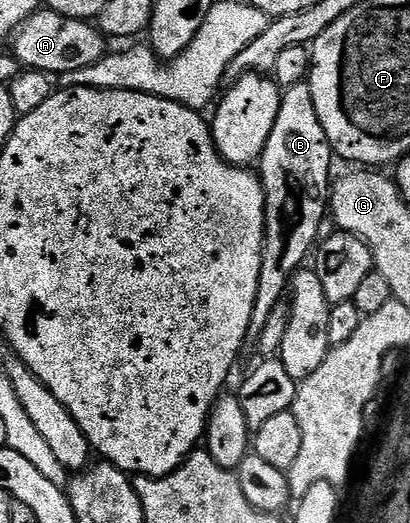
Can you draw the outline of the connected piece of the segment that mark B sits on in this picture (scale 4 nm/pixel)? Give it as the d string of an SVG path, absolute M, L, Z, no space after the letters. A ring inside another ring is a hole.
M309 83L285 89L280 114L276 114L276 126L272 126L272 134L268 134L260 161L260 179L266 199L266 237L247 337L256 338L260 330L264 330L272 310L283 303L285 296L282 295L285 292L287 295L294 275L305 265L302 264L305 260L307 263L319 243L320 222L328 217L328 197L332 187L330 160L332 149L324 134L324 126L320 126Z

